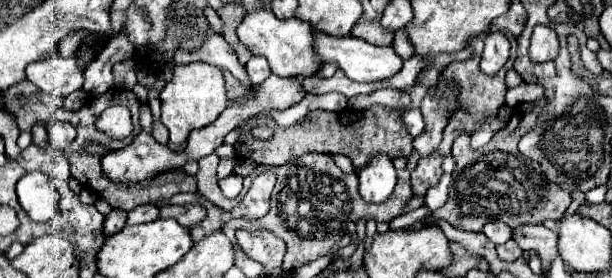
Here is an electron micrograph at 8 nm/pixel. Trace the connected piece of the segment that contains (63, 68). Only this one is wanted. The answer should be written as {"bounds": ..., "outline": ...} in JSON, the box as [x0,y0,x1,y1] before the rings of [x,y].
{"bounds":[26,54,84,96],"outline":[[[58,54],[40,62],[32,62],[26,68],[26,76],[32,84],[52,96],[68,96],[80,90],[84,84],[76,58],[60,58]]]}

